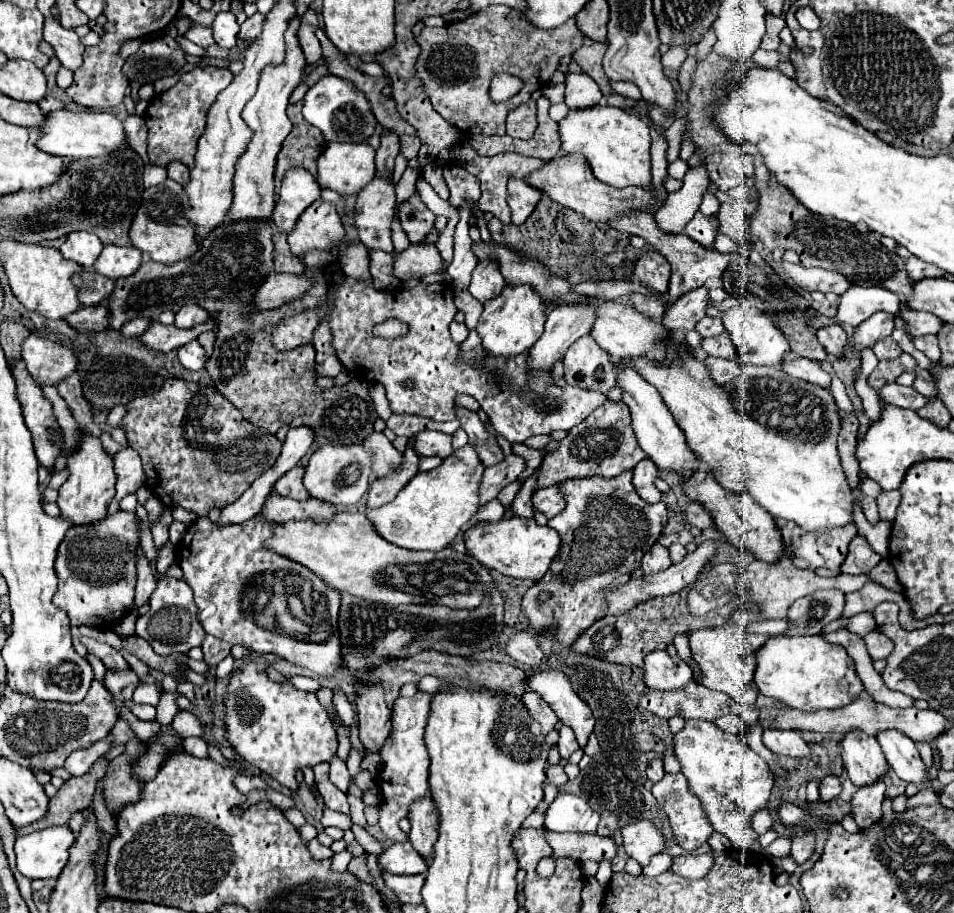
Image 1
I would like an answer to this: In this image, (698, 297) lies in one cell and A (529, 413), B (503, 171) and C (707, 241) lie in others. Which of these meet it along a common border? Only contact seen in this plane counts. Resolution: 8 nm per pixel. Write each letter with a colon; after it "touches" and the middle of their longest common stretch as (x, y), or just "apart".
A: apart
B: apart
C: apart

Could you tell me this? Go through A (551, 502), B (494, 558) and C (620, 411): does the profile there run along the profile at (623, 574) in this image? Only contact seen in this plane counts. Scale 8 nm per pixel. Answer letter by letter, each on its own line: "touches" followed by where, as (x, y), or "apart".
A: touches (563, 502)
B: touches (555, 555)
C: touches (595, 474)

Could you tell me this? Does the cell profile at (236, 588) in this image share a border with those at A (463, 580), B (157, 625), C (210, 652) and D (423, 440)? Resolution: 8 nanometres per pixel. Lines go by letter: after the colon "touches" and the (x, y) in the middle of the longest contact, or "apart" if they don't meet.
A: touches (299, 563)
B: touches (196, 606)
C: touches (219, 638)
D: apart

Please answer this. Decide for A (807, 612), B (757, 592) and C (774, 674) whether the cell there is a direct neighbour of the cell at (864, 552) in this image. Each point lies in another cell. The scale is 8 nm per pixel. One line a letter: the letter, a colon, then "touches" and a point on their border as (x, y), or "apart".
A: apart
B: touches (855, 574)
C: apart

